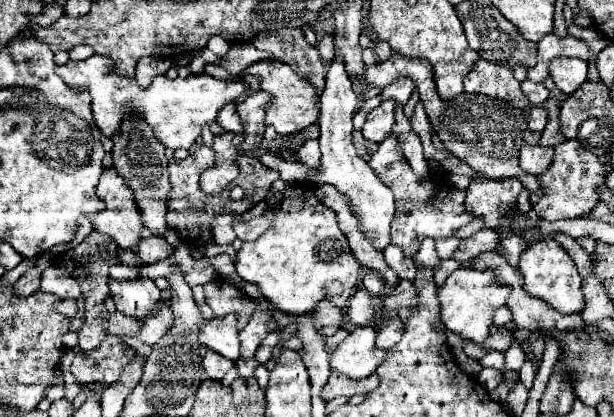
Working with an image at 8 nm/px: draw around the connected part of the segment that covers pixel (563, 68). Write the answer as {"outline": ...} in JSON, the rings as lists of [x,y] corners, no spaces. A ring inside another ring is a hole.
{"outline":[[[554,58],[550,62],[550,78],[556,88],[566,94],[576,92],[576,88],[586,80],[588,64],[580,58]]]}

